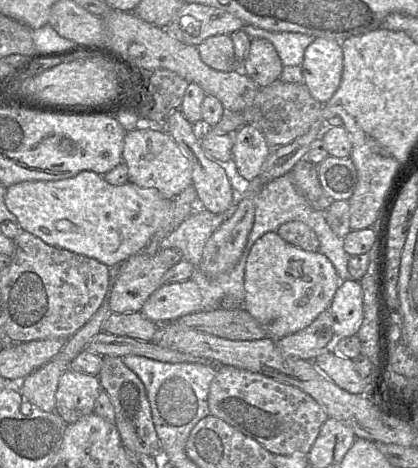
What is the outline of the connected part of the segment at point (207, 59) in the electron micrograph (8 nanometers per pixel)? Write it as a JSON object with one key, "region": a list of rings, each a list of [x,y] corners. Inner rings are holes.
{"region":[[[220,34],[208,37],[198,46],[201,60],[209,67],[223,72],[230,72],[238,67],[230,35]]]}

